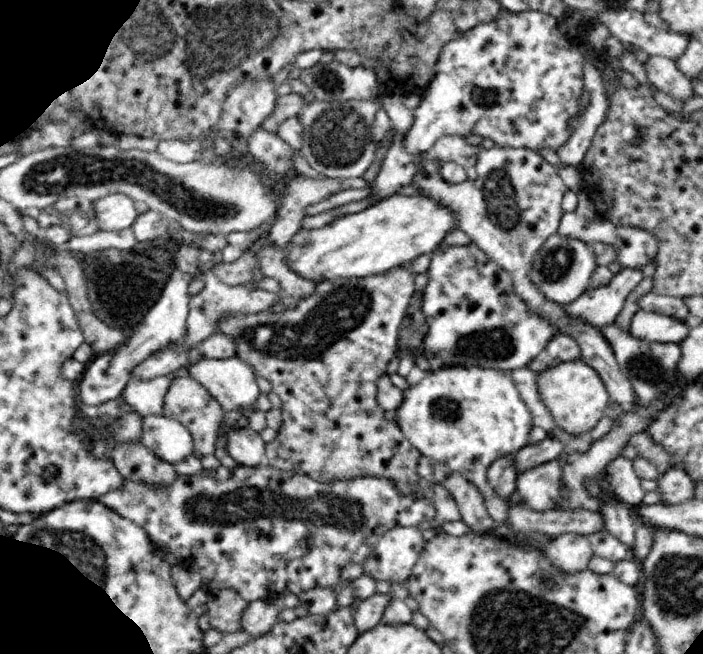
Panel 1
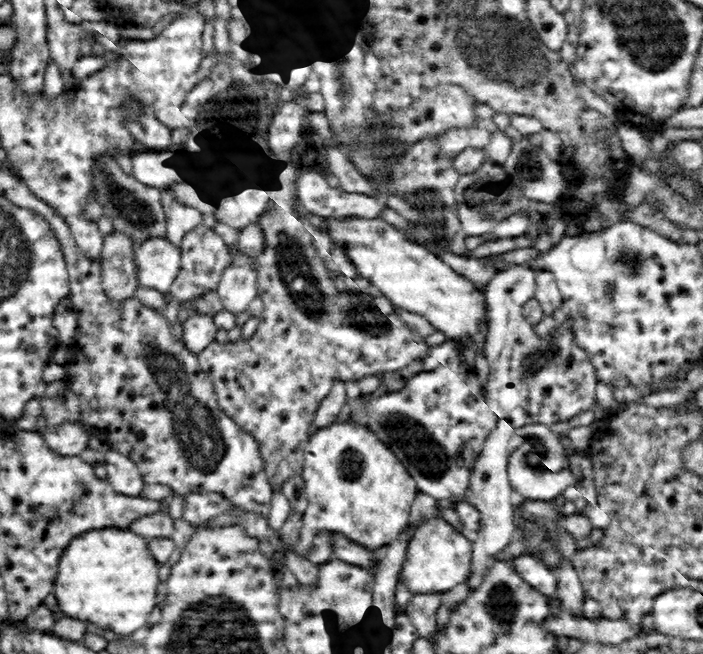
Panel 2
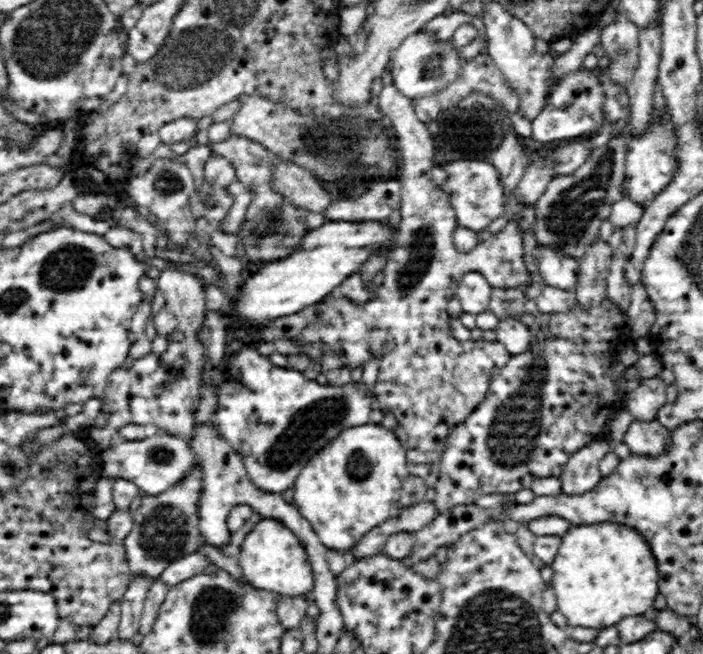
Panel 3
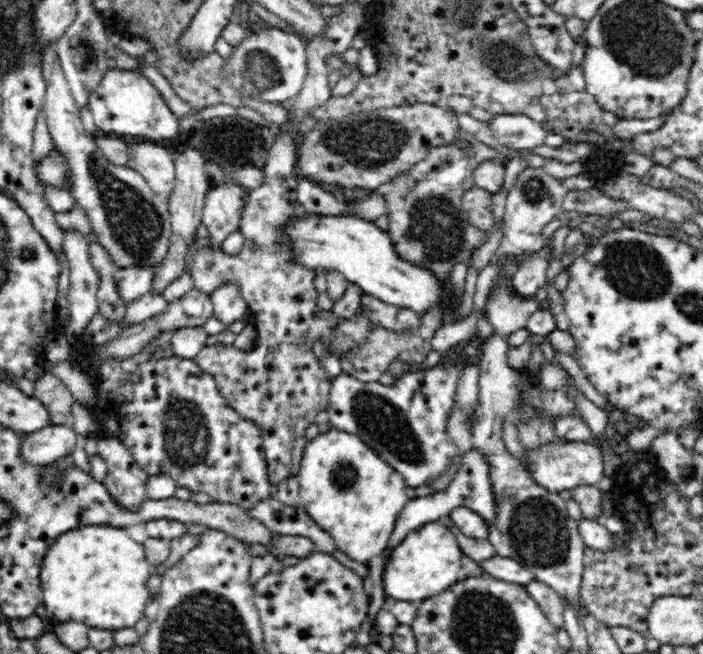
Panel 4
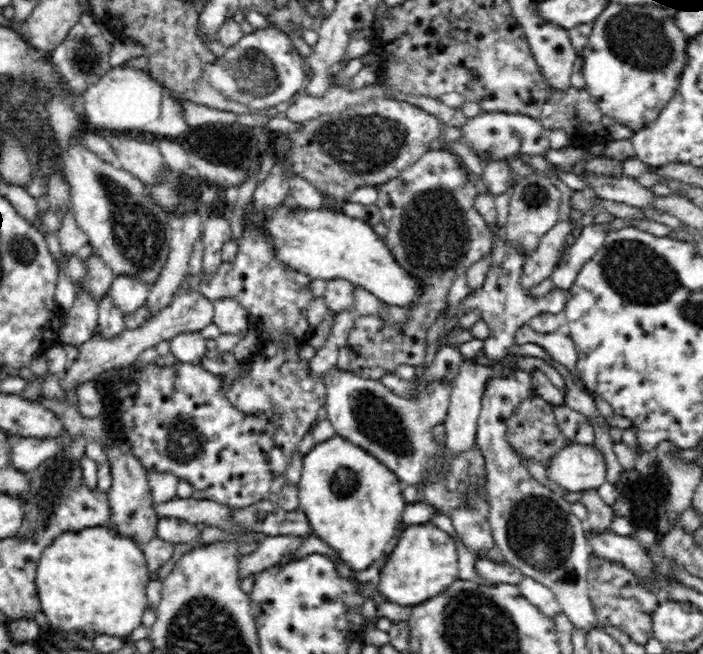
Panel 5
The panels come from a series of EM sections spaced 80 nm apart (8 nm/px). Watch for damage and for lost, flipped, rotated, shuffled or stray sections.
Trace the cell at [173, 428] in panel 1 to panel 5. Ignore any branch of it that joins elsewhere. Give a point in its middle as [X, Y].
[129, 294]

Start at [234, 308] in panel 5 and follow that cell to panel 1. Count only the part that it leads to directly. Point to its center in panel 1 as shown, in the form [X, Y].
[231, 381]

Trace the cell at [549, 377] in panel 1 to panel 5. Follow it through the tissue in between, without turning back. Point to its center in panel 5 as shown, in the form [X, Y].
[426, 562]

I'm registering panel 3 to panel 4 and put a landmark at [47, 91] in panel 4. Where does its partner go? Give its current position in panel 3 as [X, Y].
[655, 91]

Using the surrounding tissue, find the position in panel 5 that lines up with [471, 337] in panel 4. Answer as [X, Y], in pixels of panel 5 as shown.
[471, 337]

